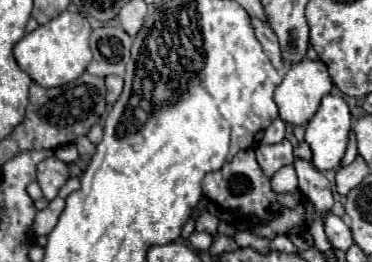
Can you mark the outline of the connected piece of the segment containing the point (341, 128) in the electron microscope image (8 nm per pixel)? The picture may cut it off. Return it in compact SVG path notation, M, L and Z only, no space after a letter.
M327 94L305 130L305 142L313 150L313 166L317 170L333 170L341 164L349 130L351 114L347 102L341 96Z

